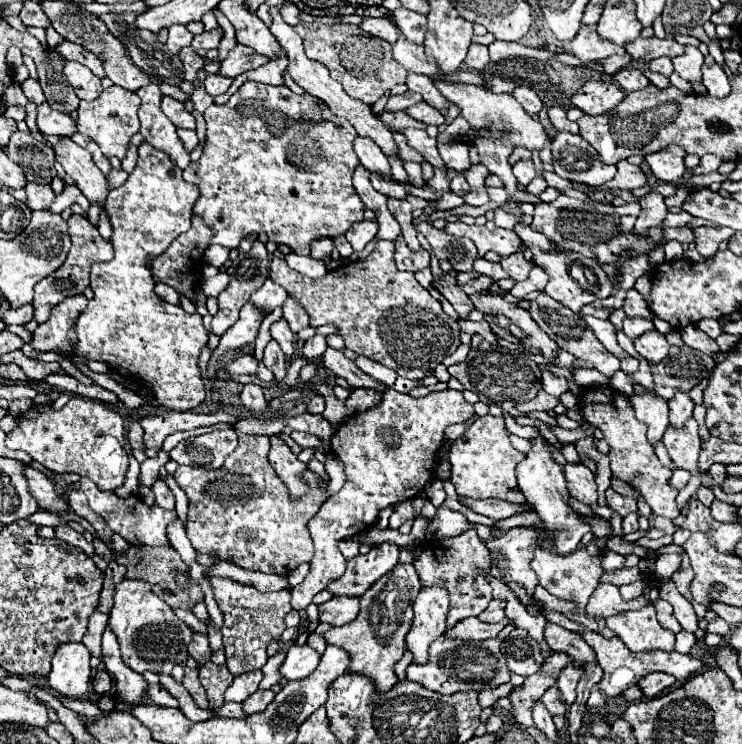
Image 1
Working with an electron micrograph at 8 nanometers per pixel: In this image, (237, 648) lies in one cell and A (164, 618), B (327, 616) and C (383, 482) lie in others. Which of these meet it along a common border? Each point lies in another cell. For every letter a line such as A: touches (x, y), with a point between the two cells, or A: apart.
A: apart
B: apart
C: touches (290, 598)

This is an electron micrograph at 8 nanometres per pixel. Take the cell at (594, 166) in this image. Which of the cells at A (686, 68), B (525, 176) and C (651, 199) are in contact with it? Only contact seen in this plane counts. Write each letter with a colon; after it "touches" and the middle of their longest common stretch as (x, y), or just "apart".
A: apart
B: apart
C: apart

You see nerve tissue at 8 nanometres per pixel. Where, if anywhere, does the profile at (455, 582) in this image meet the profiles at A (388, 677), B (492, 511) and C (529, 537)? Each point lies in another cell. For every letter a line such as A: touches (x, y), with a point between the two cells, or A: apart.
A: touches (417, 574)
B: apart
C: touches (489, 555)

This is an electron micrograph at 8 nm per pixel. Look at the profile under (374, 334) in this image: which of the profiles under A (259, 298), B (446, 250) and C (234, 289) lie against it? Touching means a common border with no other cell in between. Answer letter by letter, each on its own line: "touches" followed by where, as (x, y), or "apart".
A: touches (279, 284)
B: apart
C: touches (268, 266)

